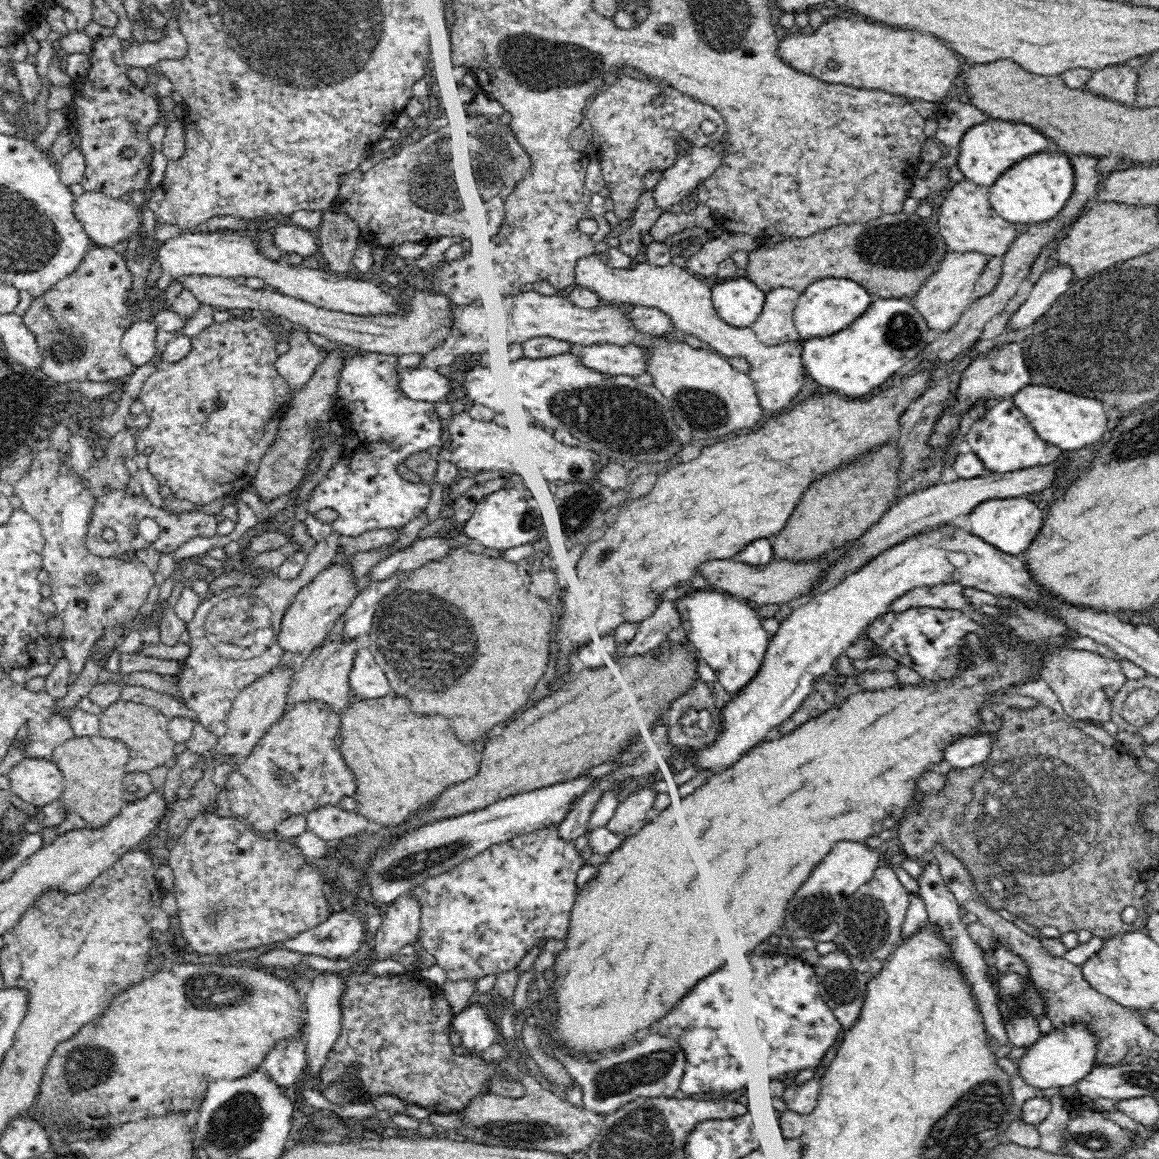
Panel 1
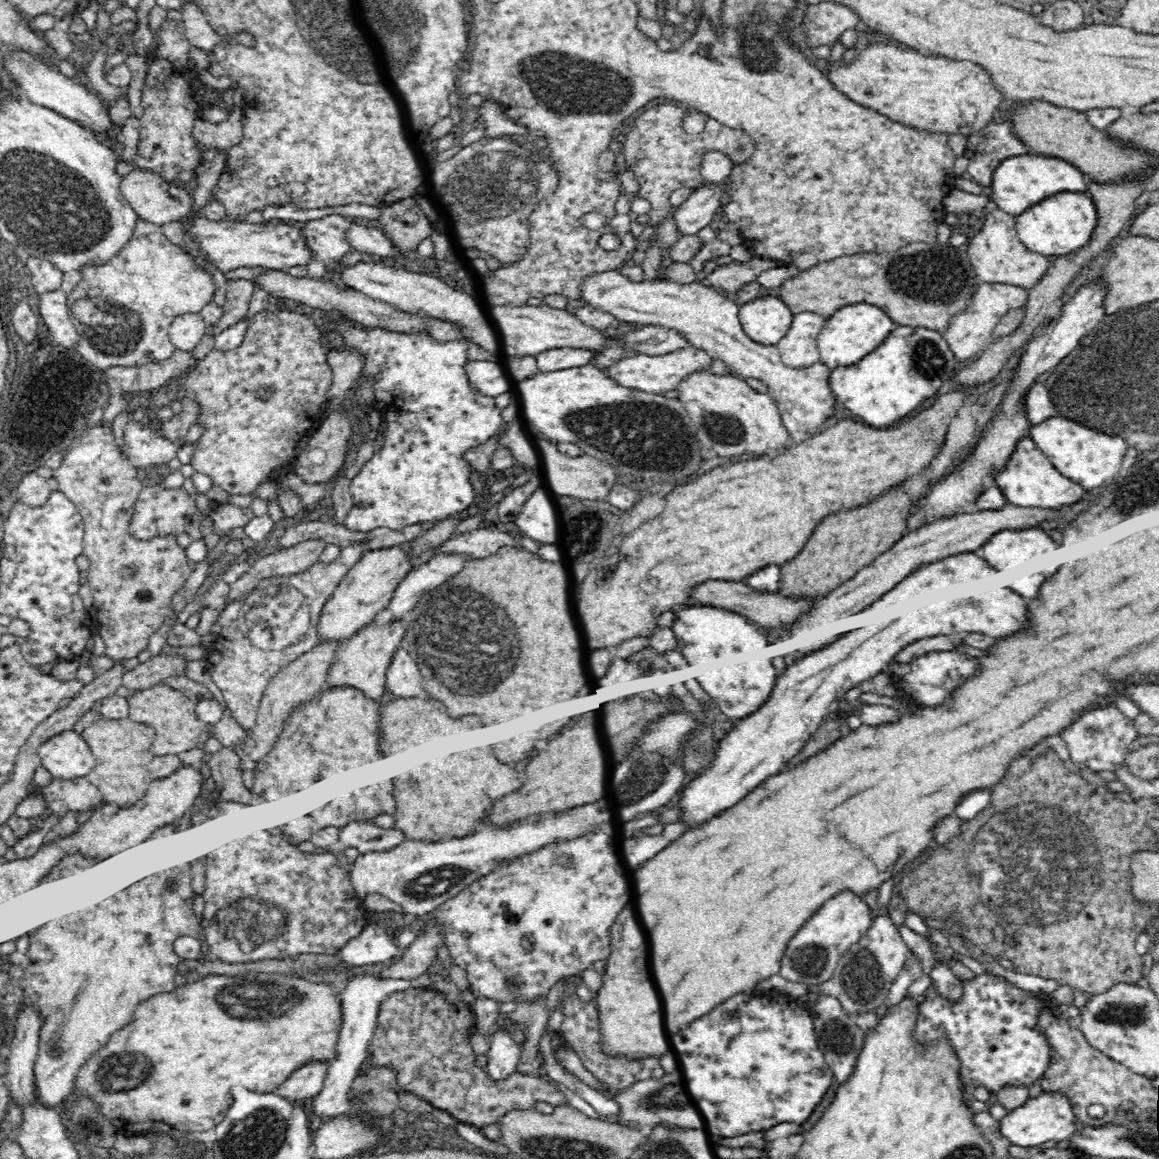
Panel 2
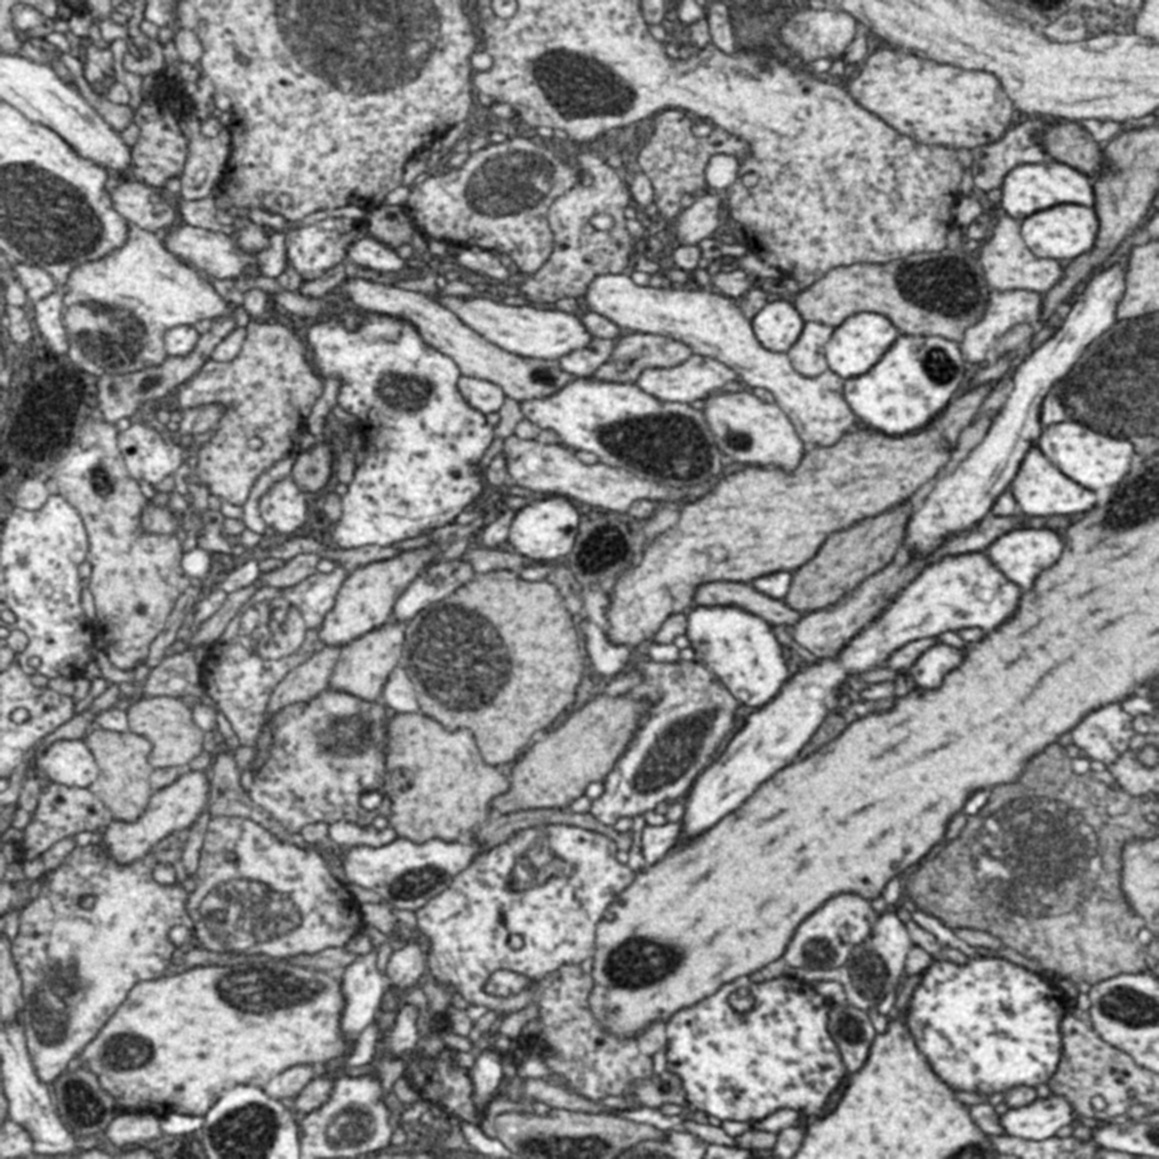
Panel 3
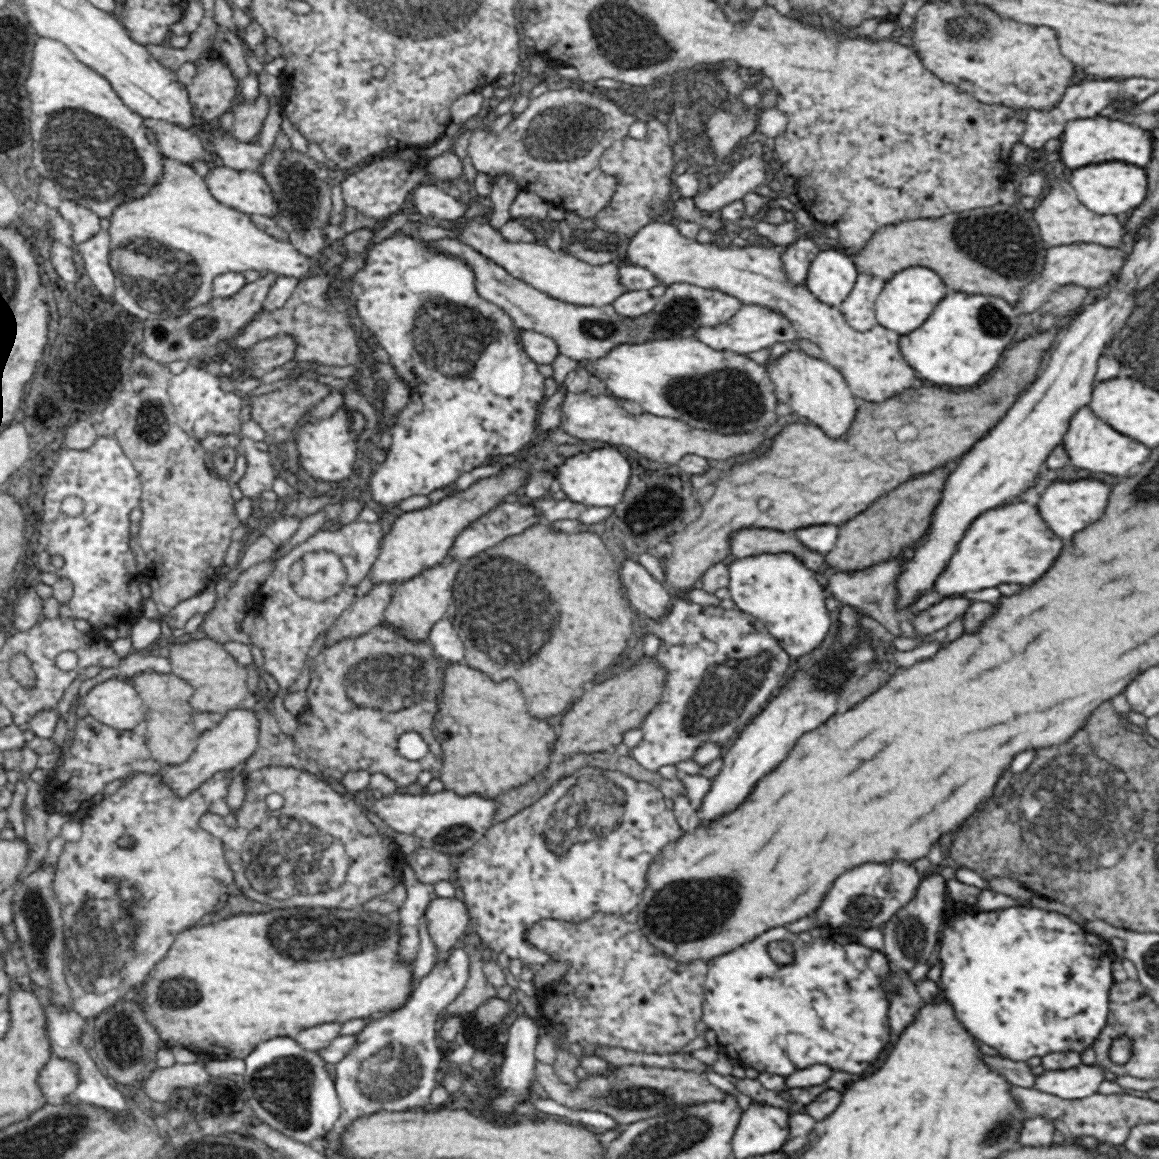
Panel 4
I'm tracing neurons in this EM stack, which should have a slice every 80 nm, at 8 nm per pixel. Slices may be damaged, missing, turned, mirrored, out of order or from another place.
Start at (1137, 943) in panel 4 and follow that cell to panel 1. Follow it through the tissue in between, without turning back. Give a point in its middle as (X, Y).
(1131, 970)

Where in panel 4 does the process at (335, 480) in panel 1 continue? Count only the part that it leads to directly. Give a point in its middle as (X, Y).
(475, 397)

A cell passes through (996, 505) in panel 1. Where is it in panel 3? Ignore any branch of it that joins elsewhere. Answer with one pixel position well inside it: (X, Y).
(1021, 556)

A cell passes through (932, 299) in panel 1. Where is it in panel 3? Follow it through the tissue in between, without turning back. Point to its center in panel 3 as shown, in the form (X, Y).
(1004, 309)

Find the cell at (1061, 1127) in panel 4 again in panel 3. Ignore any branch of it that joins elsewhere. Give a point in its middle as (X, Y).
(1065, 1157)

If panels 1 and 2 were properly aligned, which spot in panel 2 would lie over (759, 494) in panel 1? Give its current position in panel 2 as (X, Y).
(774, 516)

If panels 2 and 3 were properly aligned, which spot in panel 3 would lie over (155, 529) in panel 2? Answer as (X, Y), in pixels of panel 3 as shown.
(152, 536)

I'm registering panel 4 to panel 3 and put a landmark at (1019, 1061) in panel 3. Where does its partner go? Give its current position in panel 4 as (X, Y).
(1059, 1016)

